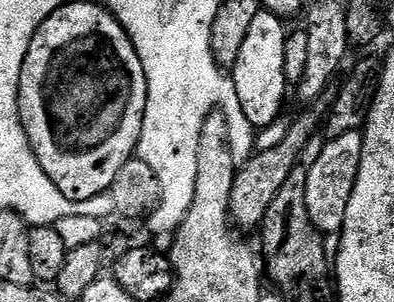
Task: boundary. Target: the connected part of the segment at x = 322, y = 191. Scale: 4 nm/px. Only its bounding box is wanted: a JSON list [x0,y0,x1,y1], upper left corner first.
[305,132,362,235]

